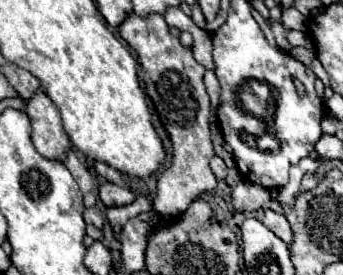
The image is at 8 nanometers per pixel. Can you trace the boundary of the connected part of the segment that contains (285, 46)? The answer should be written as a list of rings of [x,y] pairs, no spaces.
[[[272,22],[272,34],[274,34],[274,38],[276,38],[276,44],[282,48],[282,50],[290,50],[292,46],[288,44],[288,40],[286,40],[286,28],[284,28],[284,24],[282,22]]]

